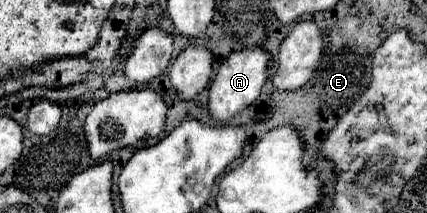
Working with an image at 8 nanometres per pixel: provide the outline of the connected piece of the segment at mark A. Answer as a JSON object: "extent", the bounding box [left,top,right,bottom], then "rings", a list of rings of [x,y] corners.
{"extent":[210,48,270,124],"rings":[[[264,48],[238,50],[234,54],[228,54],[222,60],[220,70],[210,86],[210,114],[214,116],[214,120],[226,124],[226,122],[230,122],[230,118],[234,114],[242,112],[252,102],[256,102],[256,98],[260,96],[260,90],[268,78],[268,60],[270,60],[270,54]]]}

